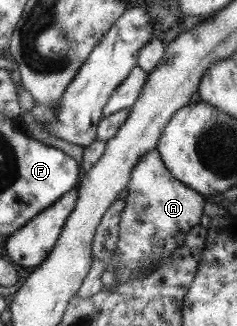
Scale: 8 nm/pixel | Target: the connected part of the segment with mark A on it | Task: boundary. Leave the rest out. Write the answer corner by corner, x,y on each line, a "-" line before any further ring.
156,148
148,151
132,167
126,192
128,195
124,199
124,209
118,220
118,240
111,258
104,261
105,266
110,263
116,270
114,285
126,283
136,273
142,273
141,270
161,258
170,258
176,248
184,243
186,233
200,224
204,205
202,195
170,175

